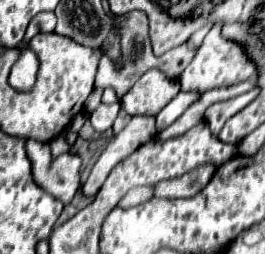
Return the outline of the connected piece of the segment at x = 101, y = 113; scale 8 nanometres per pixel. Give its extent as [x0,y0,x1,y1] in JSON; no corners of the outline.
[92,104,120,132]

